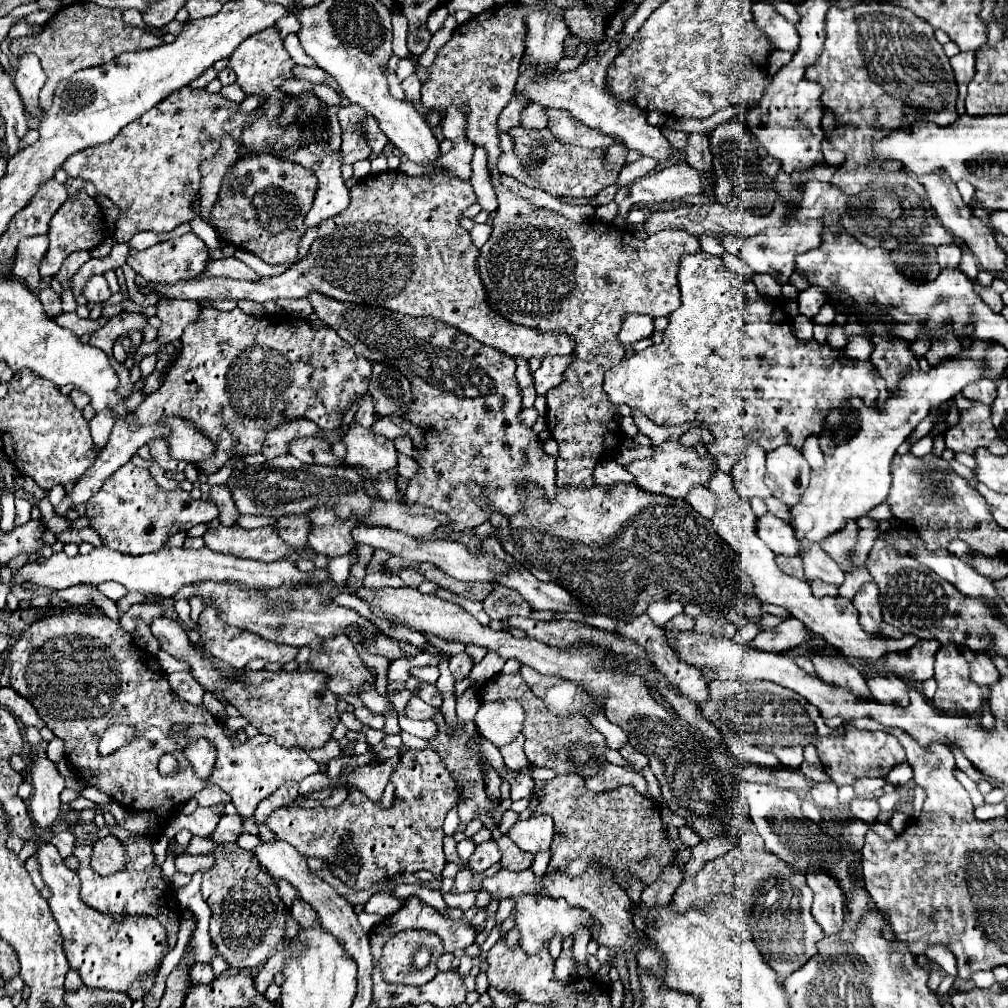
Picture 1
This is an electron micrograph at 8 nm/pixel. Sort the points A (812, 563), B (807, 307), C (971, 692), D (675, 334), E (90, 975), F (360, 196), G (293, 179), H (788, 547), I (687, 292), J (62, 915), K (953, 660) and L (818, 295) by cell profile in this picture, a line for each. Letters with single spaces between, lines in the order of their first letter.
A
B L
C K
D I
E J
F
G
H

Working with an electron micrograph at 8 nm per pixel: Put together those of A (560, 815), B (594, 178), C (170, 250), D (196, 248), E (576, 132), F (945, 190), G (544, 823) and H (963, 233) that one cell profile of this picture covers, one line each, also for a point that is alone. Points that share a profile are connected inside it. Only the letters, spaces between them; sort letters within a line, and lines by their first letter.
A
B
C D
E
F H
G

